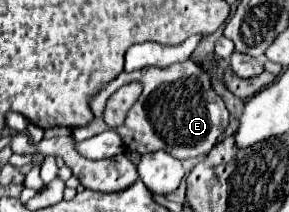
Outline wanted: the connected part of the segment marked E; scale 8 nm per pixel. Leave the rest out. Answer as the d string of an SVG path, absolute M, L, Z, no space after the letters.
M191 60L173 64L169 68L149 66L133 72L123 70L115 80L111 80L99 92L95 92L95 96L91 96L89 108L93 110L95 120L89 122L87 126L73 130L73 138L77 142L107 130L107 124L101 120L105 102L111 96L111 92L115 92L119 86L131 80L139 80L143 84L143 92L139 100L133 104L133 108L129 110L125 124L115 130L129 152L139 152L143 156L157 150L165 150L167 154L179 160L209 154L209 150L217 144L219 136L225 132L229 124L229 110L225 108L225 102L221 100L221 96L211 88L207 72Z

